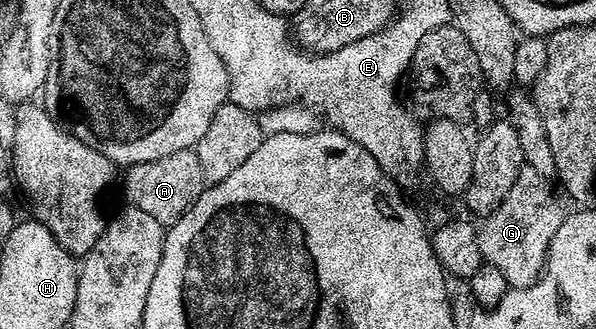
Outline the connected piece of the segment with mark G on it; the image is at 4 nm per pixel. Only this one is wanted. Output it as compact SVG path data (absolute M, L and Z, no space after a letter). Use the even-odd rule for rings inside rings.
M527 164L518 172L514 188L506 192L502 204L478 226L478 244L485 262L494 264L508 281L509 287L529 286L544 271L550 240L562 224L565 211L552 191L553 183L542 172Z

